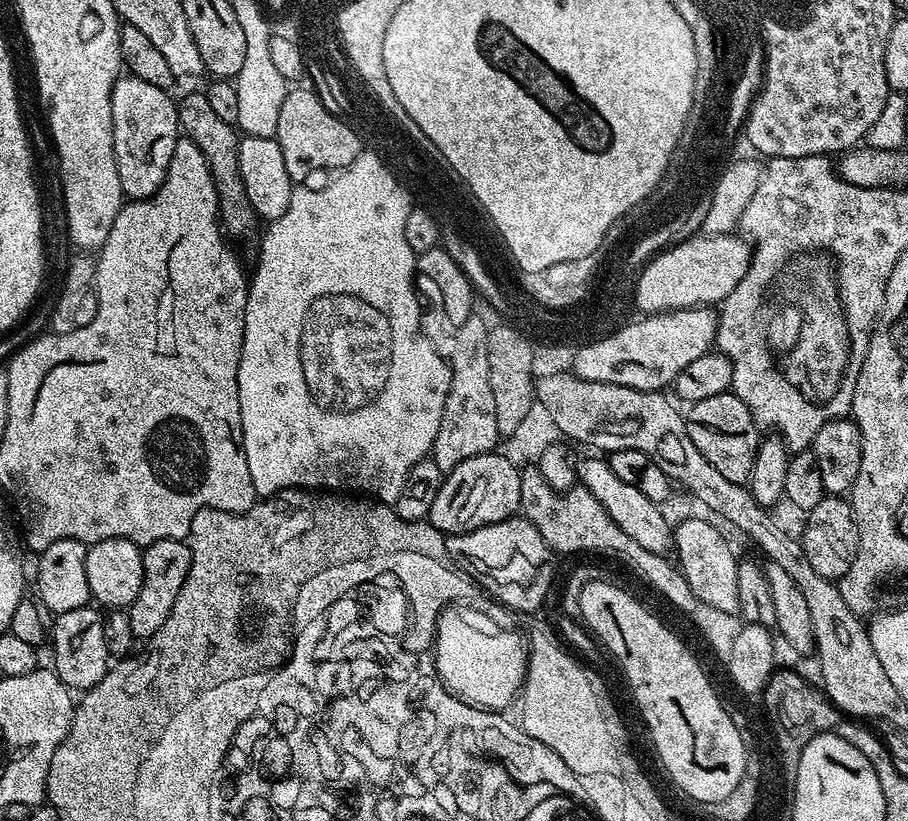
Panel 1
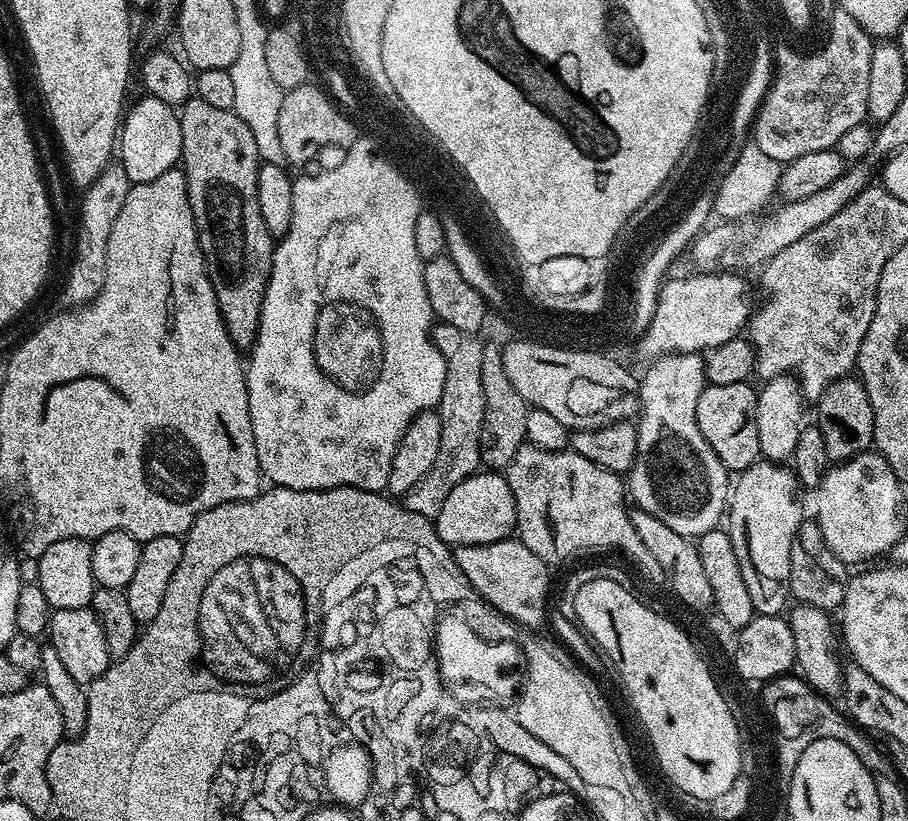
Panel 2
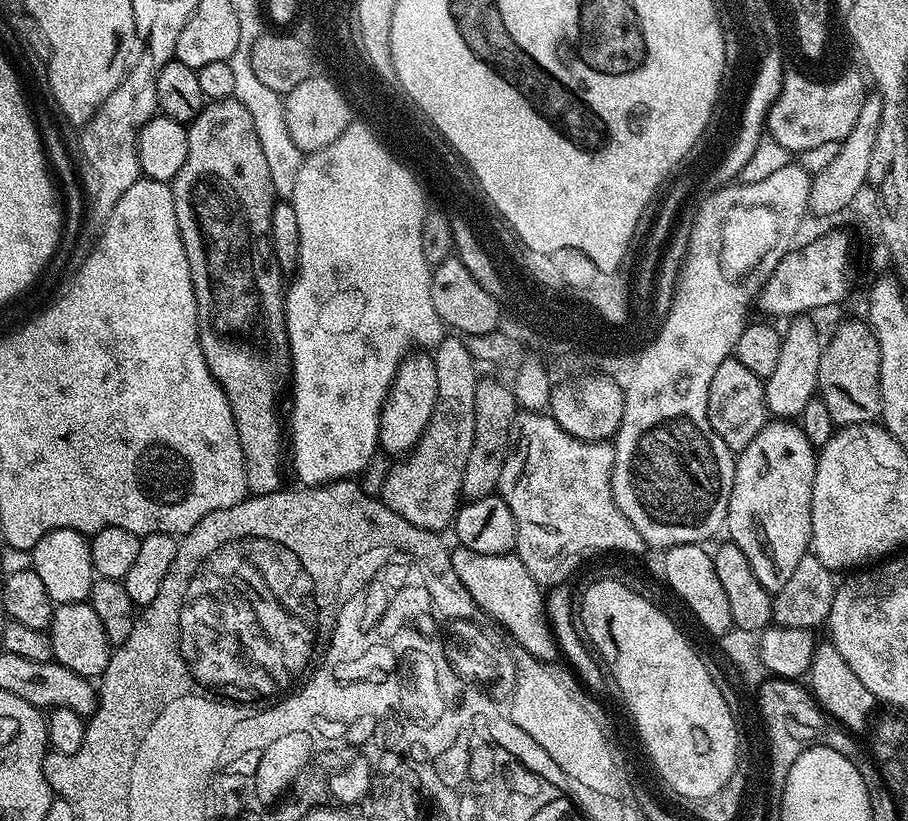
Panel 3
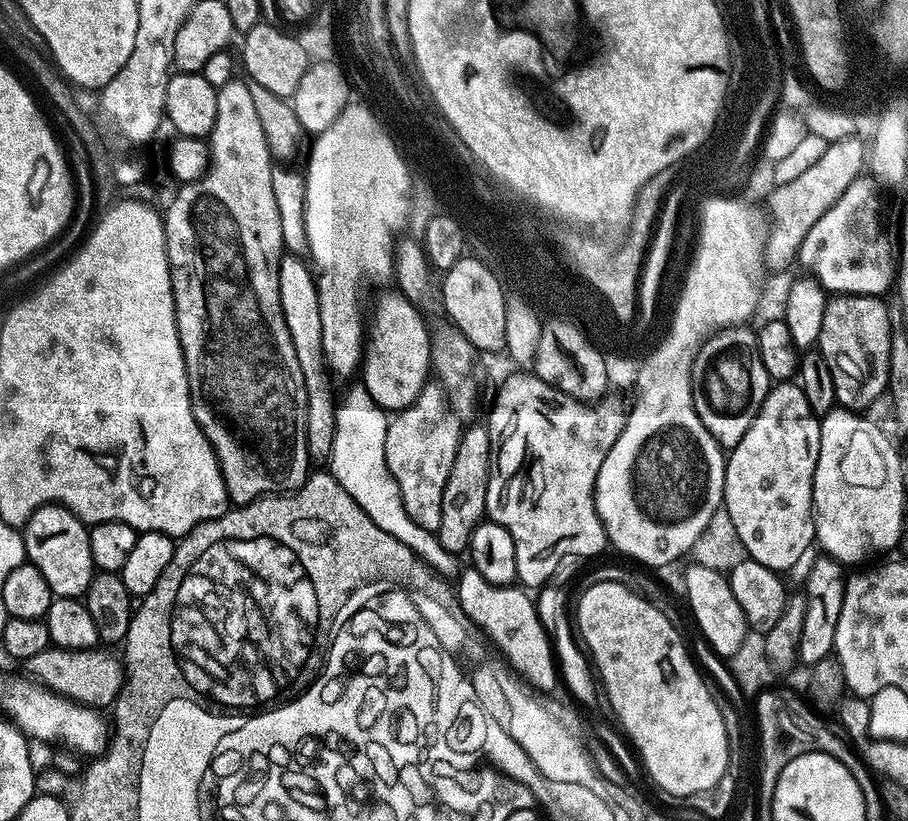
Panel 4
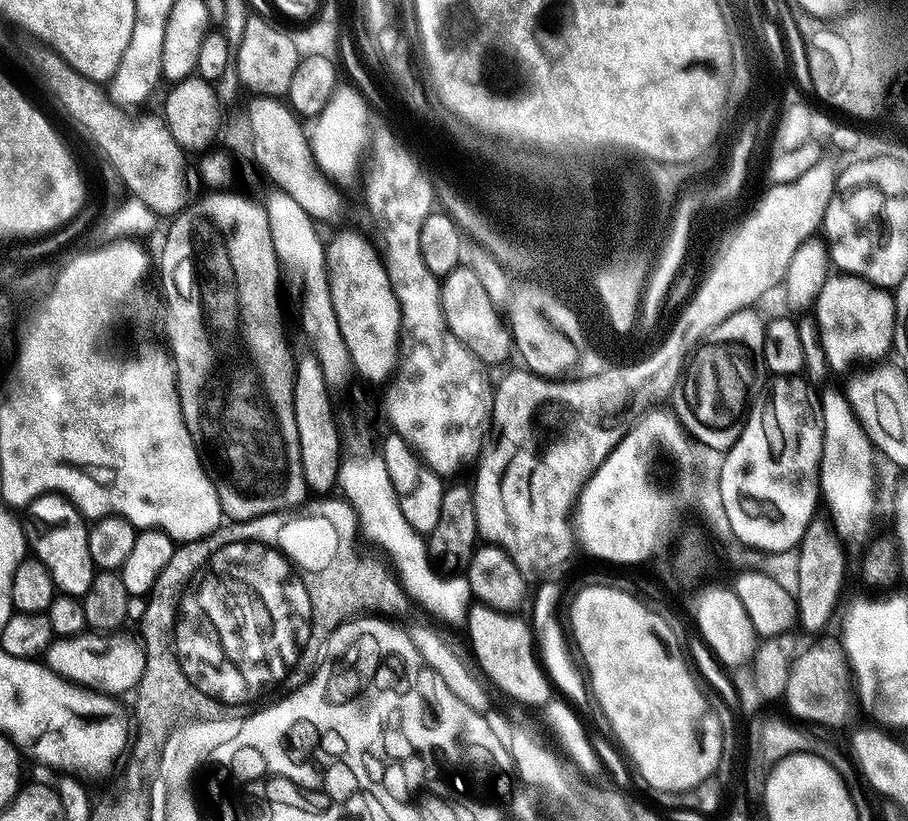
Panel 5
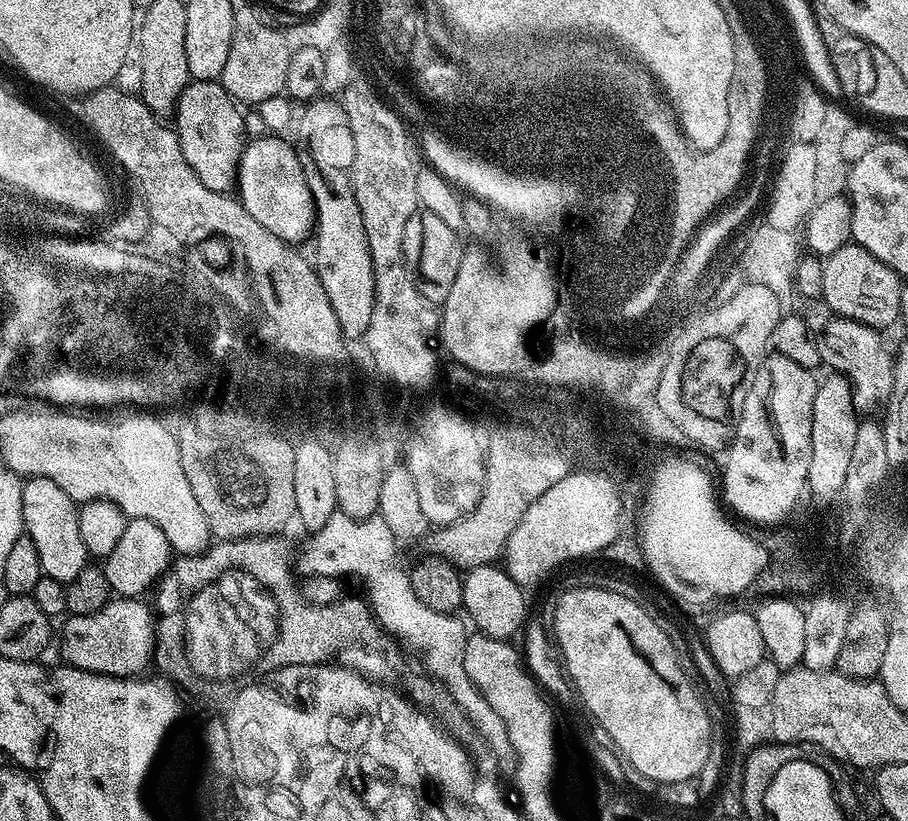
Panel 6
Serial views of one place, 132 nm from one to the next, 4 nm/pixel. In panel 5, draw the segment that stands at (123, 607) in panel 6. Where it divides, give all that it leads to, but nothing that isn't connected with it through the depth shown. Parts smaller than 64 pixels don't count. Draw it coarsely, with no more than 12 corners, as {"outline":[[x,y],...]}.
{"outline":[[124,630],[53,639],[48,669],[123,697],[139,685],[144,645]]}

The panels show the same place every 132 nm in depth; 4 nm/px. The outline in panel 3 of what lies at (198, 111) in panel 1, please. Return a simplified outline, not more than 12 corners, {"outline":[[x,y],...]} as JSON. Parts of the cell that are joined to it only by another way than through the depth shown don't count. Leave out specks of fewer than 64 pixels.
{"outline":[[235,98],[170,183],[248,491],[281,491],[290,372],[270,169]]}

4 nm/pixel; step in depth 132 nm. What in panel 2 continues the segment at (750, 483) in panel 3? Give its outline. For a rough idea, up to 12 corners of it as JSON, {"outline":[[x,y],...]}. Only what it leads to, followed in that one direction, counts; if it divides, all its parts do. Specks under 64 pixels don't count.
{"outline":[[763,458],[726,505],[754,610],[790,600],[802,521],[791,467]]}

